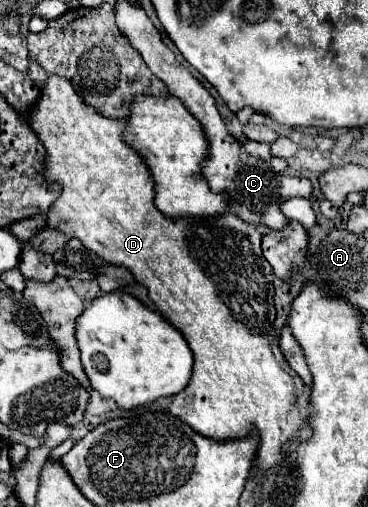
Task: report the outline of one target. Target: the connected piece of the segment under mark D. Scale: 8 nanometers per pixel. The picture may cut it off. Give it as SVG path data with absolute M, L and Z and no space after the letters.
M49 76L49 82L45 84L45 88L41 90L41 96L37 100L37 106L33 108L29 126L33 128L33 132L39 136L39 140L43 142L45 150L47 150L47 156L45 156L45 178L49 182L59 182L63 186L63 192L61 196L57 198L57 202L51 206L51 210L47 212L47 226L67 234L69 238L79 238L89 250L93 250L99 258L103 258L105 262L109 264L117 264L117 266L125 266L129 268L129 272L133 274L133 278L143 284L147 290L149 290L149 298L153 300L153 304L157 306L157 310L175 326L181 330L181 334L185 336L189 348L193 350L193 356L195 356L195 364L193 364L193 374L191 374L191 380L189 384L171 398L169 402L169 412L177 418L181 418L183 422L187 422L193 430L197 430L199 434L207 436L207 438L213 438L213 440L231 440L231 438L243 438L251 432L251 428L255 426L259 430L259 452L257 452L257 460L255 460L255 466L259 468L261 476L267 474L267 470L271 470L273 466L277 466L281 462L281 448L283 444L289 442L289 438L297 432L297 428L301 428L307 420L307 414L311 412L309 408L309 388L303 386L303 380L291 370L291 366L285 362L281 350L279 350L279 344L277 344L277 330L273 326L275 322L275 304L273 304L273 270L271 270L271 264L263 258L263 252L261 252L261 234L257 232L255 226L251 224L245 224L239 216L231 214L231 212L223 212L219 216L197 216L195 220L193 218L187 218L187 220L173 220L165 214L161 214L155 204L153 204L153 196L155 196L155 184L151 180L151 174L147 170L147 166L143 164L143 160L139 158L139 154L129 148L127 144L123 144L123 130L125 130L125 120L111 120L111 118L105 118L101 116L97 110L93 110L91 106L87 106L77 94L75 90L71 88L71 84L61 78L61 76Z

